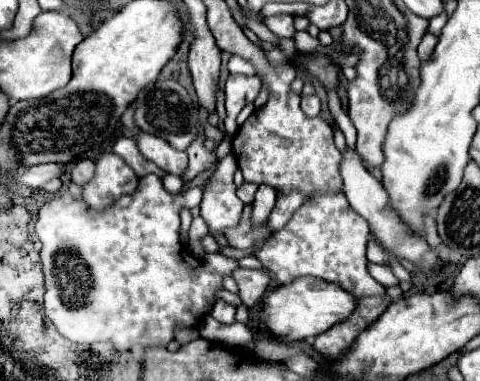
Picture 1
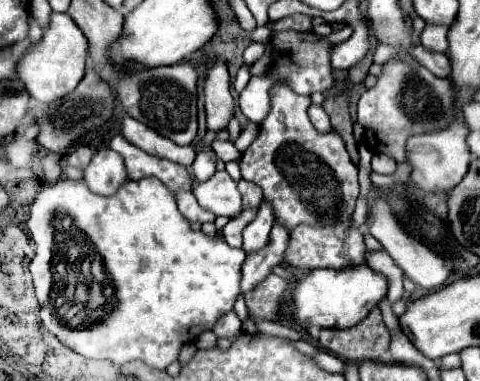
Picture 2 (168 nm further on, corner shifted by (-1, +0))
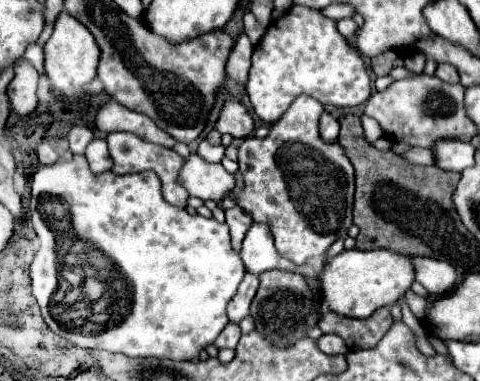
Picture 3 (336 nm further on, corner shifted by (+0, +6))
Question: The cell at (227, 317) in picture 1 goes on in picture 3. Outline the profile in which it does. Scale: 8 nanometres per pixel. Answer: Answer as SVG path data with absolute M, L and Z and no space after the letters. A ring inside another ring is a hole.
M229 323L229 325L223 329L223 333L217 337L215 347L217 347L217 349L223 349L223 347L227 347L227 349L235 349L237 343L239 343L239 337L241 337L241 329L239 329L239 325Z

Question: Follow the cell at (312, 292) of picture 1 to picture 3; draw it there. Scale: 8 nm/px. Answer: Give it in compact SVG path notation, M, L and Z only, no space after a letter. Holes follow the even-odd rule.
M389 249L343 251L323 267L321 275L323 295L329 307L339 315L355 319L367 319L371 313L375 313L375 309L395 305L411 289L413 281L415 267L411 265L411 257Z

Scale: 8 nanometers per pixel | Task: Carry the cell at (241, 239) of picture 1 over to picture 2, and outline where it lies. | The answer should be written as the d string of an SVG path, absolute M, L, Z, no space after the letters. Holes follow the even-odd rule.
M244 209L238 217L230 219L222 229L224 239L230 247L242 247L242 229L256 217L256 209Z

